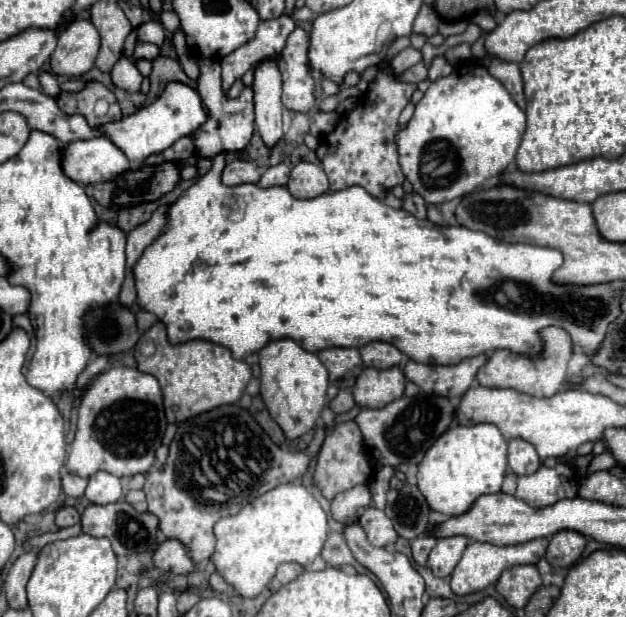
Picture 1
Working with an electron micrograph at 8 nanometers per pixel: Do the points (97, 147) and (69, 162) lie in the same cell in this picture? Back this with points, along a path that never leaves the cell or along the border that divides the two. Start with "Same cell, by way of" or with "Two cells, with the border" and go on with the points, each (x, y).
Same cell, by way of (76, 156)

